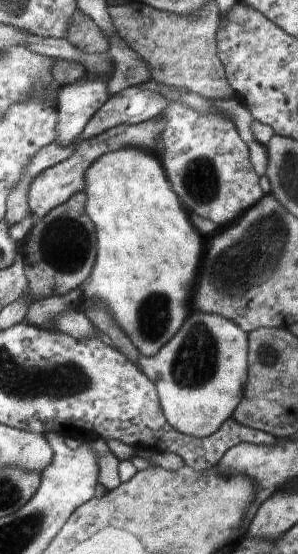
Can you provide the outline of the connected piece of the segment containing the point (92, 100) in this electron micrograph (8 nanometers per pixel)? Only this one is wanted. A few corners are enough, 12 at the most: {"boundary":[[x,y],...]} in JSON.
{"boundary":[[107,79],[60,91],[58,136],[75,143],[110,99]]}

